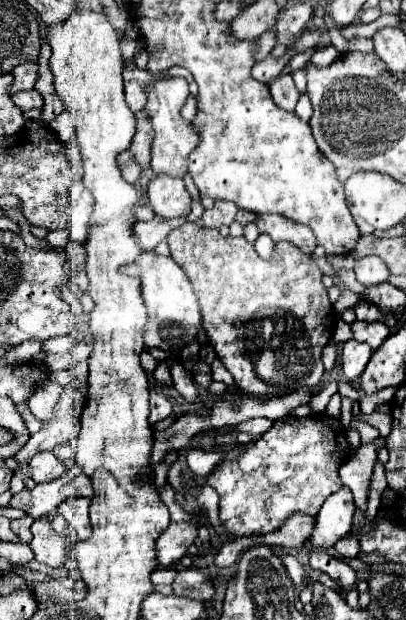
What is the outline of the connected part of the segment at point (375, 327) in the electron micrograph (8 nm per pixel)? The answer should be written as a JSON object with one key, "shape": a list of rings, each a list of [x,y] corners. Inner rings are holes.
{"shape":[[[358,320],[352,324],[352,332],[354,332],[354,340],[370,344],[372,350],[376,350],[390,334],[384,322],[358,322]]]}

